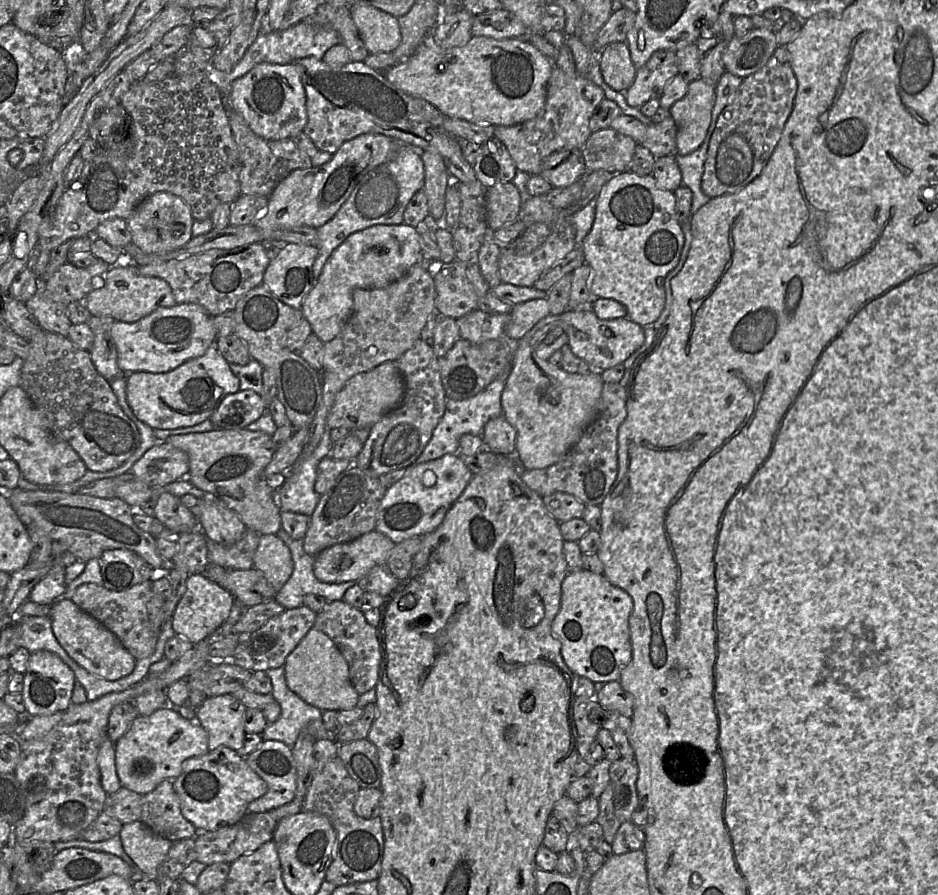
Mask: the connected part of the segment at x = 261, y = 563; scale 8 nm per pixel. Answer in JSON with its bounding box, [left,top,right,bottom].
[253,535,293,593]

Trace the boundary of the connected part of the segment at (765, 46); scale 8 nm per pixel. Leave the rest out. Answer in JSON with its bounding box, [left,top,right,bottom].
[722,27,778,78]

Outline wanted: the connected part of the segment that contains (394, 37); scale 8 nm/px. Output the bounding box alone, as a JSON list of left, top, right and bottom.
[350,3,400,54]

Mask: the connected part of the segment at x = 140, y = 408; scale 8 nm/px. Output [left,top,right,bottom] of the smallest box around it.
[126,345,240,429]

